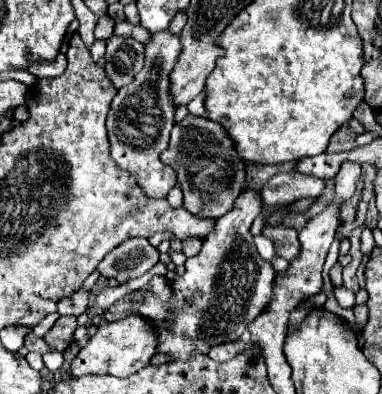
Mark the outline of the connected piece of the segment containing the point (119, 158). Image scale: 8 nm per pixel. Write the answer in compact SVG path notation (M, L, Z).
M168 30L164 34L152 34L152 42L146 44L144 68L136 74L132 84L118 90L108 112L108 138L110 154L118 168L132 174L148 198L166 198L176 184L176 174L160 160L160 154L168 148L170 130L174 126L176 104L170 94L170 74L180 56L180 40Z

